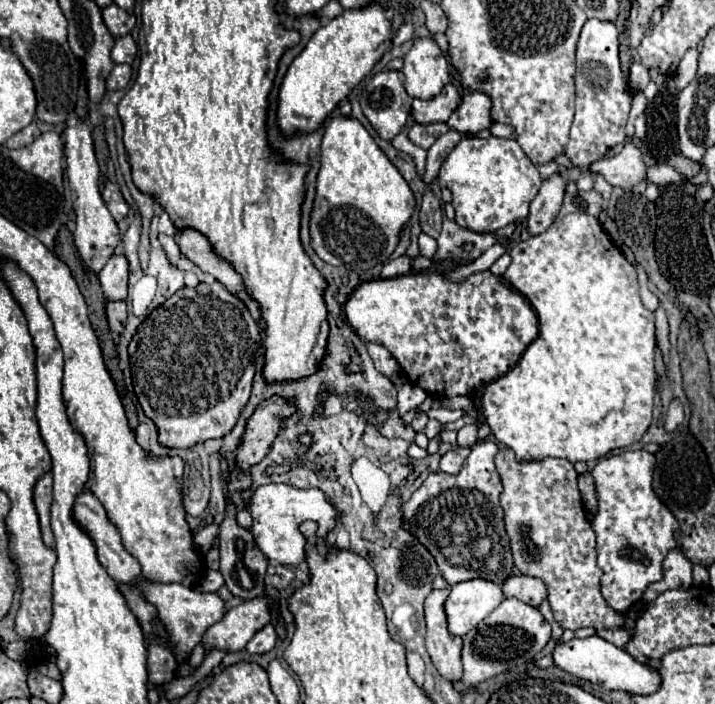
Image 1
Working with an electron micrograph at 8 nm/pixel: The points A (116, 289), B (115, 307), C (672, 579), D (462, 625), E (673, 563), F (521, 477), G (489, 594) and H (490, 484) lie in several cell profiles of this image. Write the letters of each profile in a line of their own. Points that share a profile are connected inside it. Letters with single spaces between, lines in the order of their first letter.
A
B
C E
D G
F
H

